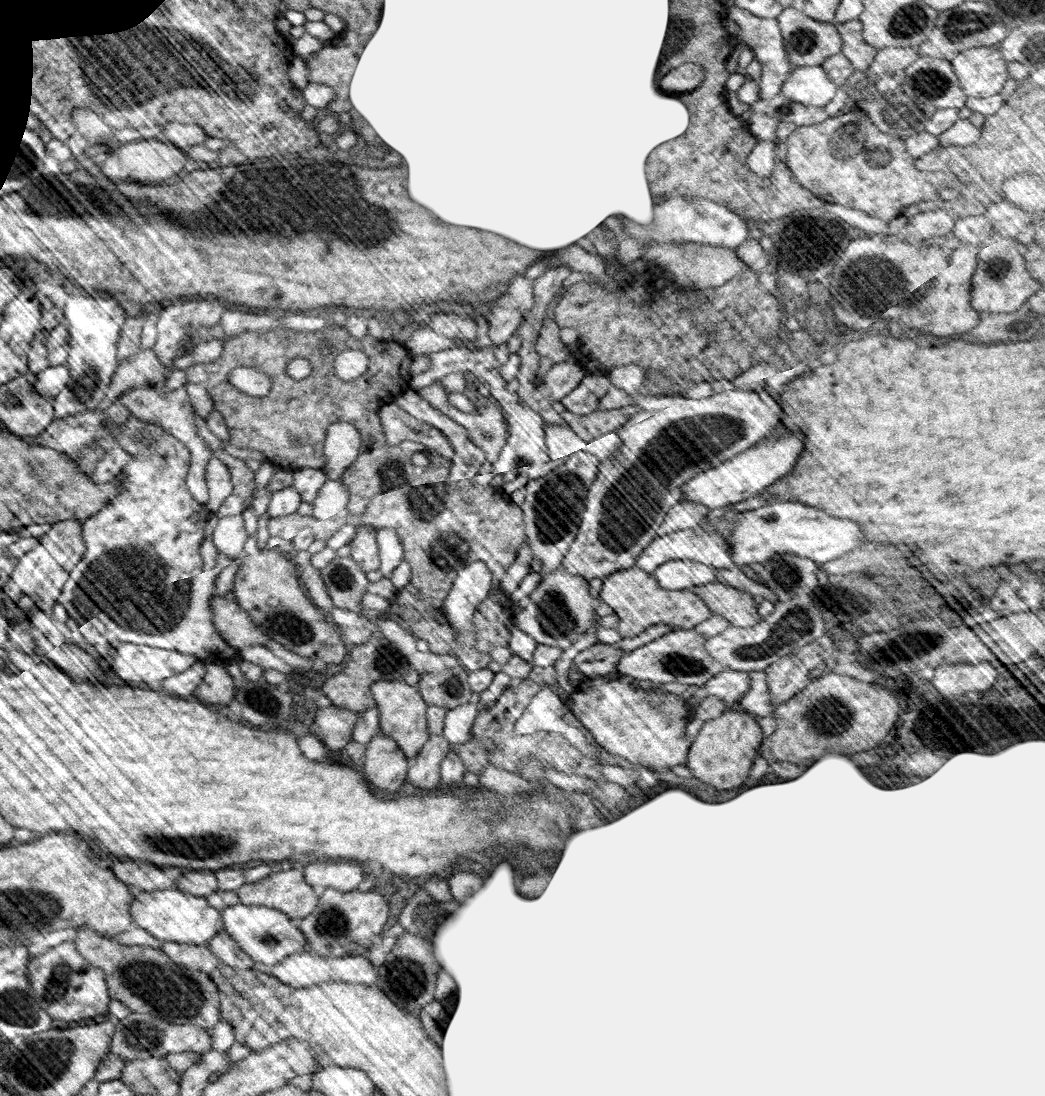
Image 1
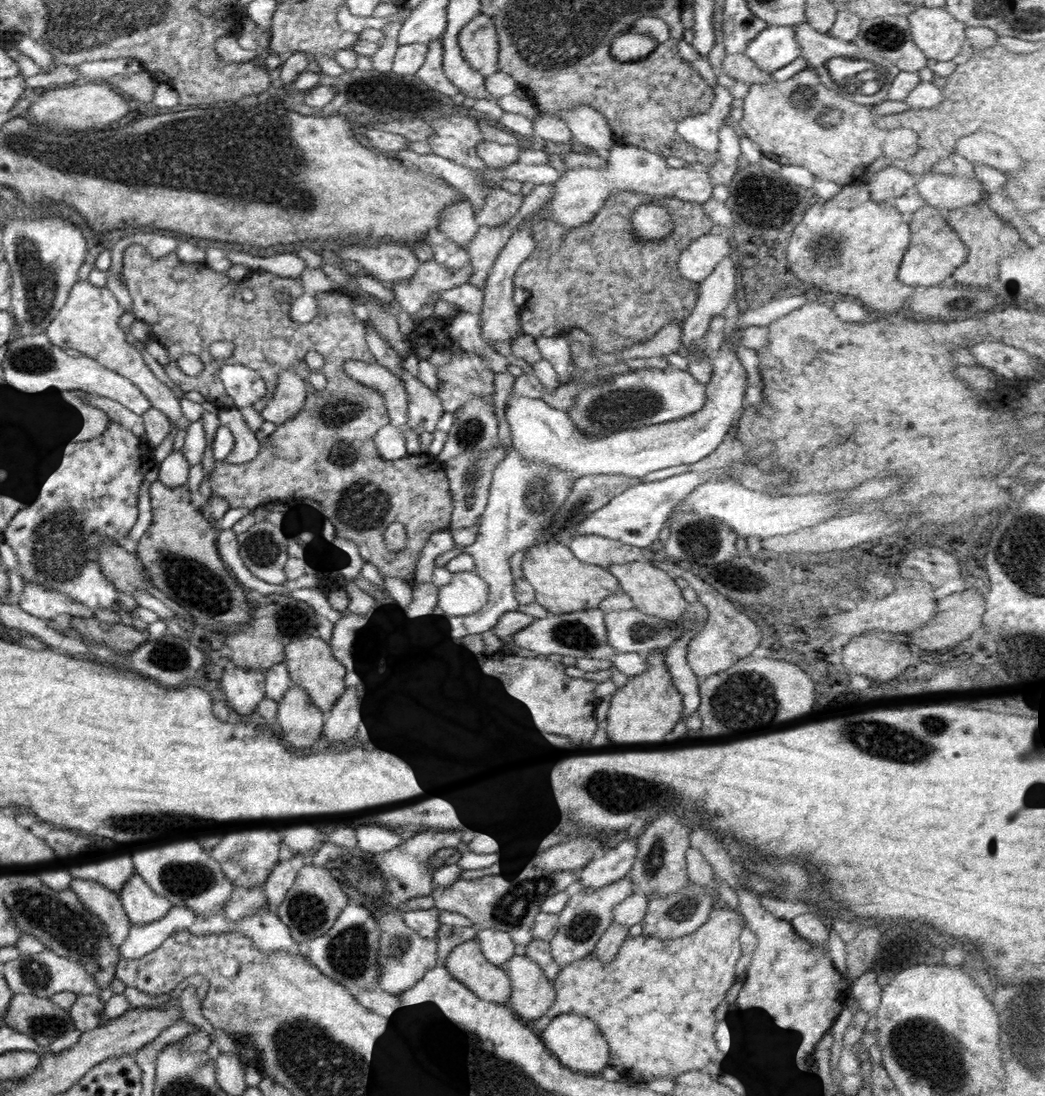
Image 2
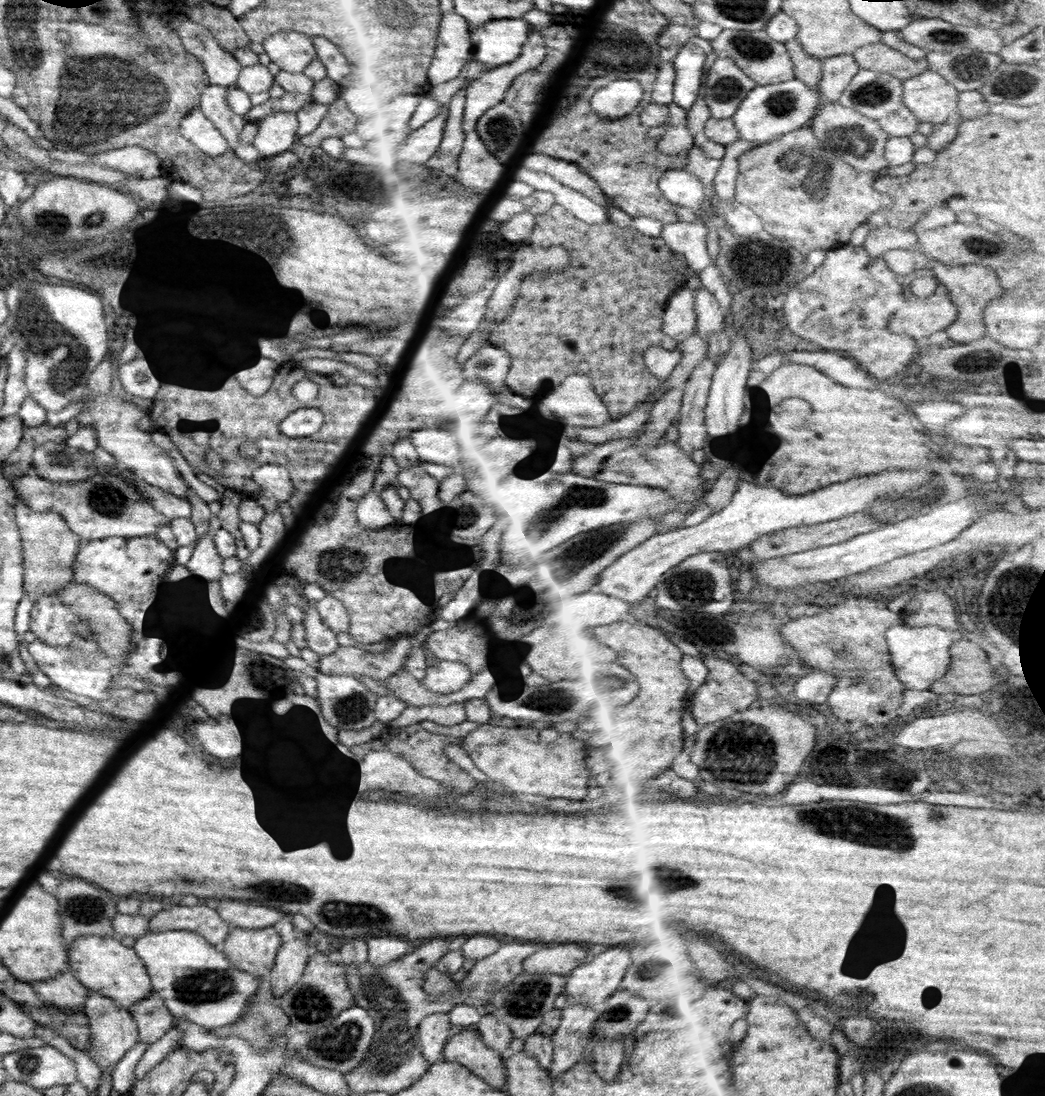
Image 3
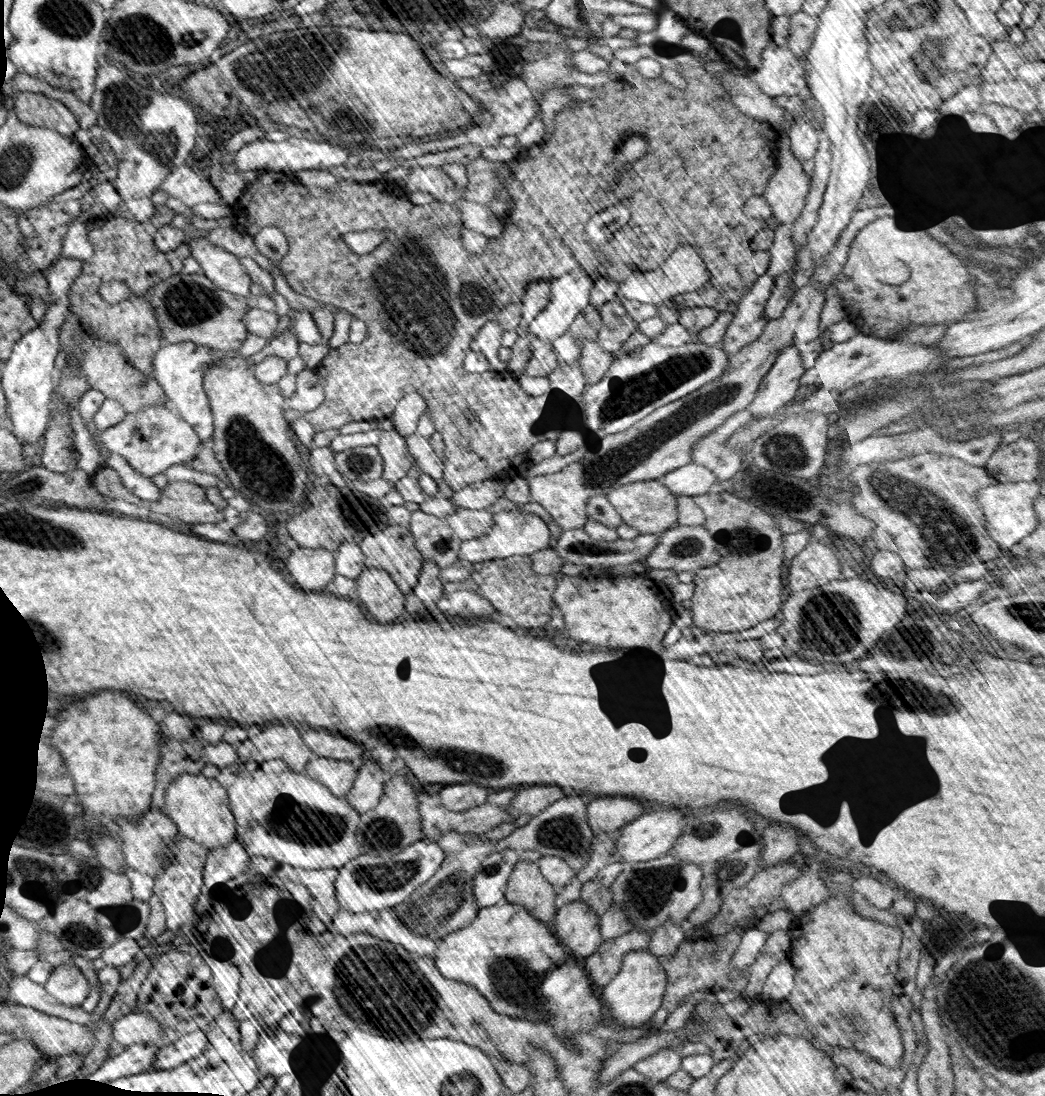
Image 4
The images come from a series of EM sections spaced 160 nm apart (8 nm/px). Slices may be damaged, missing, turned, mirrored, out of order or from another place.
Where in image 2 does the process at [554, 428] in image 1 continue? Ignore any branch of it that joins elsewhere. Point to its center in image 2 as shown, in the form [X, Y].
[539, 434]

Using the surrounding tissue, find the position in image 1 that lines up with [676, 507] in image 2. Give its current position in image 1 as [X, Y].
[759, 531]

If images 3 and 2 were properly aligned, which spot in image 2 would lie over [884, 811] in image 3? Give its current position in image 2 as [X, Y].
[880, 721]

